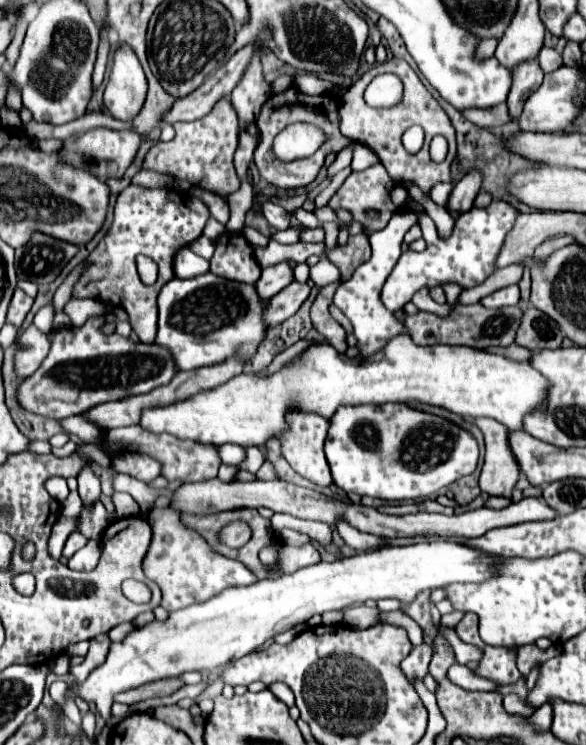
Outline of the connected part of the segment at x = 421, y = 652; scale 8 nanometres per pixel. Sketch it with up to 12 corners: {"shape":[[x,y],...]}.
{"shape":[[428,643],[412,649],[400,663],[408,681],[428,675],[432,647]]}

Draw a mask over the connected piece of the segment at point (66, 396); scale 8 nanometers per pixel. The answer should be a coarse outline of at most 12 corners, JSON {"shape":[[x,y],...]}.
{"shape":[[104,319],[60,331],[18,389],[66,419],[174,377],[168,351]]}

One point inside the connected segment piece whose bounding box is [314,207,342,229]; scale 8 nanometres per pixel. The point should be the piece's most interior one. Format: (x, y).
(324, 214)

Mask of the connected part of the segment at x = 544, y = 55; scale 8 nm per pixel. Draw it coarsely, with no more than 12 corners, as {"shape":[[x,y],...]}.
{"shape":[[545,45],[538,56],[545,74],[563,65],[562,56]]}

